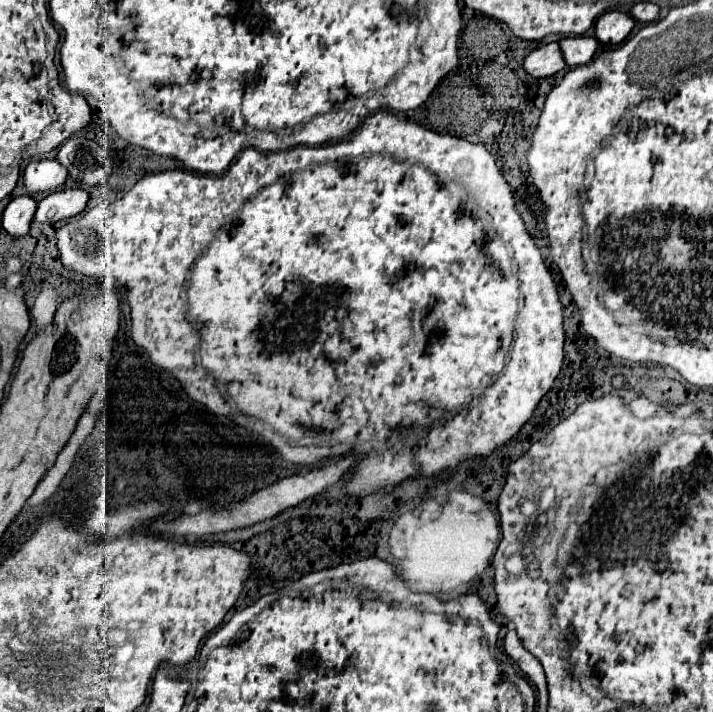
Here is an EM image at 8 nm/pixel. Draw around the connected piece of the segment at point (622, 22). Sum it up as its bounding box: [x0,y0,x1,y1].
[595,10,637,46]

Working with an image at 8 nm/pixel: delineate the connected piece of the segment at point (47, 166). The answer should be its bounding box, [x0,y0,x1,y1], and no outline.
[23,158,67,194]

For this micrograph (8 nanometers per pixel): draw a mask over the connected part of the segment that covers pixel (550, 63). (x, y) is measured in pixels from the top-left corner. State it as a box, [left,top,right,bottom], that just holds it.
[523,42,565,78]

